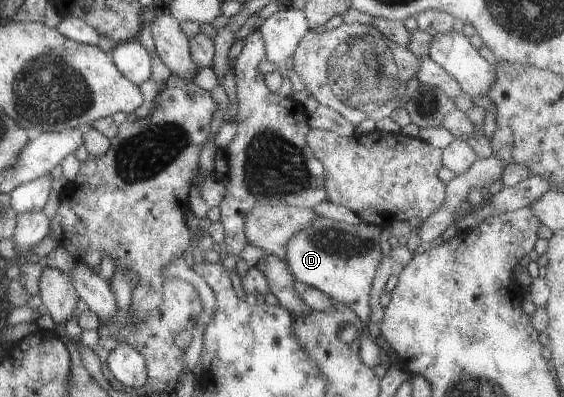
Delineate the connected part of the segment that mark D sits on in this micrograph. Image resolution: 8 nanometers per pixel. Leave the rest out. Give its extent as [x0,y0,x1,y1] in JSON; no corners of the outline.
[286,218,381,322]

